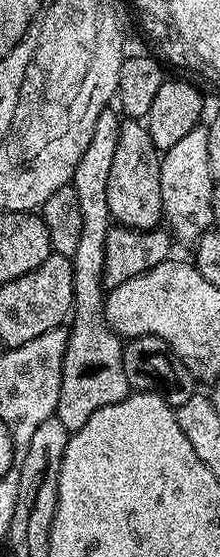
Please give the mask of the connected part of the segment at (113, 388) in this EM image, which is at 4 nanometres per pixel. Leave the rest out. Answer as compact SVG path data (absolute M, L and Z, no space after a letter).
M114 109L104 110L100 117L96 117L92 141L88 141L88 149L84 149L84 157L80 157L80 165L76 165L72 180L80 201L80 218L84 221L84 229L80 229L80 245L76 245L76 253L72 256L74 310L68 327L66 352L62 358L60 398L55 411L55 418L71 433L78 431L80 425L84 425L84 421L96 413L96 409L104 409L104 405L116 405L116 401L125 399L132 391L124 374L123 340L106 324L102 282L104 241L112 226L108 209L108 173L112 170L122 124L119 112Z

